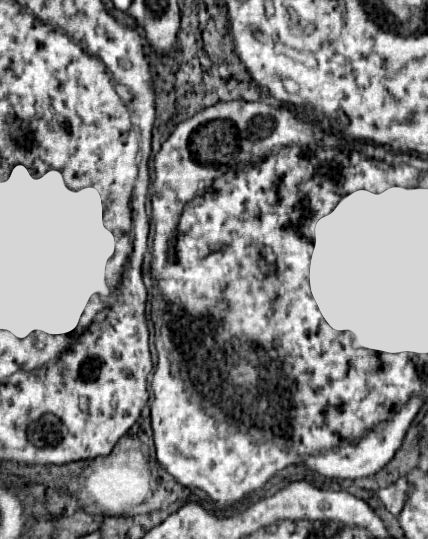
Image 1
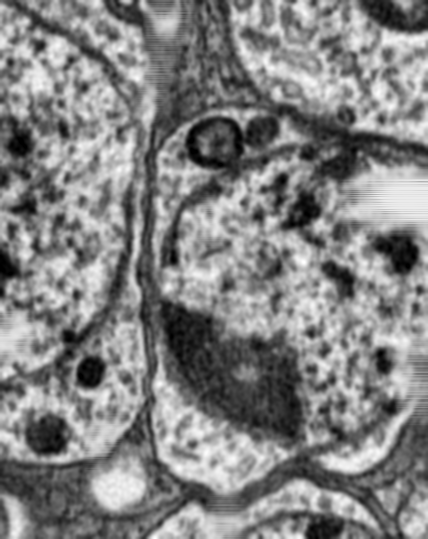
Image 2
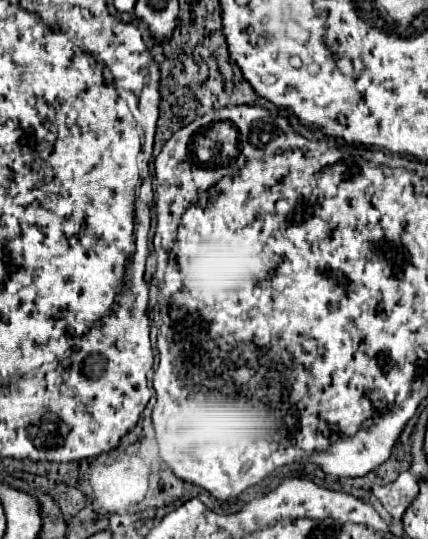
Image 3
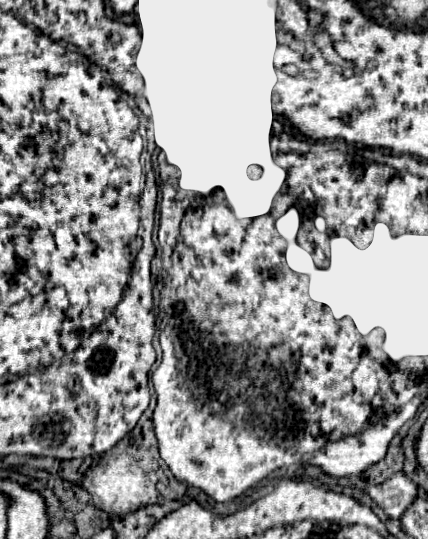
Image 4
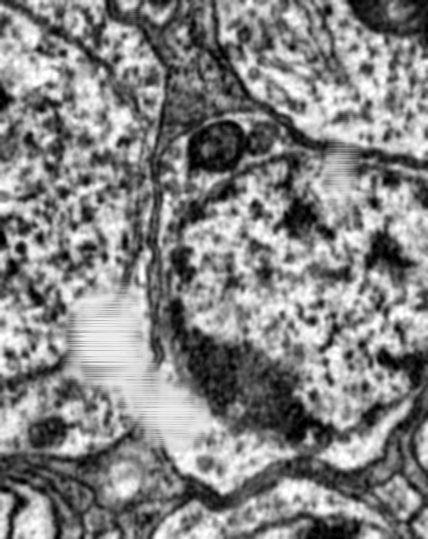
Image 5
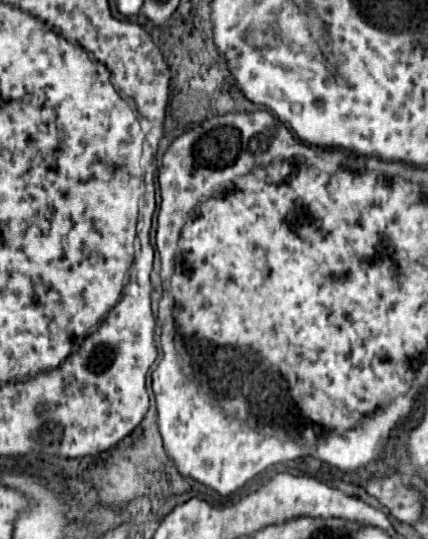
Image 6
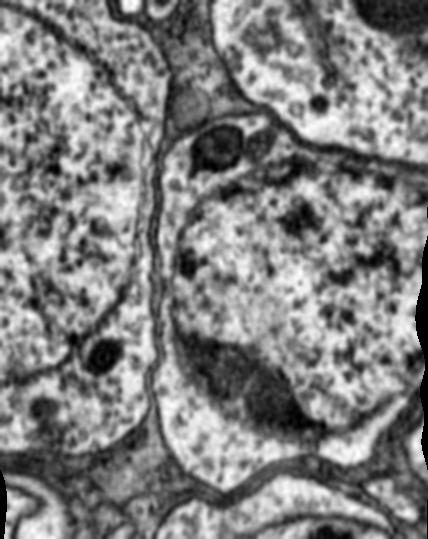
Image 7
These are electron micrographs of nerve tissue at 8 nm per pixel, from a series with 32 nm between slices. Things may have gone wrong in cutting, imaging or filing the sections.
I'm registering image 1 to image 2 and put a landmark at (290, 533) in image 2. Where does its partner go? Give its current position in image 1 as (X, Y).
(288, 538)

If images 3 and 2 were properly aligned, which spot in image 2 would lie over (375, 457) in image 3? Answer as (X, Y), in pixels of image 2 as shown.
(373, 457)

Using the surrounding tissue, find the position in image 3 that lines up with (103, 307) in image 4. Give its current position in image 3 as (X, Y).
(96, 310)

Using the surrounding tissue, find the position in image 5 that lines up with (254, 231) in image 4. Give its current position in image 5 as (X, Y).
(253, 235)

